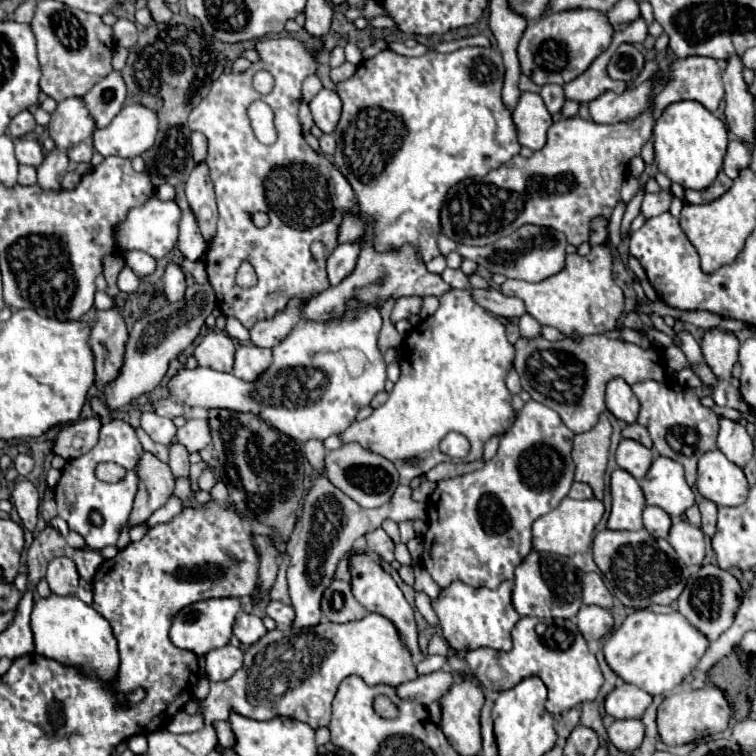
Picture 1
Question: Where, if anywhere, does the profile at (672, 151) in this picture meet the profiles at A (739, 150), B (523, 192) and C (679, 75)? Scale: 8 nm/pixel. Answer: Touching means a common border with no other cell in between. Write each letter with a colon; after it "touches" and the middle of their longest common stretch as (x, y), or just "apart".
A: touches (725, 153)
B: touches (652, 129)
C: touches (686, 99)

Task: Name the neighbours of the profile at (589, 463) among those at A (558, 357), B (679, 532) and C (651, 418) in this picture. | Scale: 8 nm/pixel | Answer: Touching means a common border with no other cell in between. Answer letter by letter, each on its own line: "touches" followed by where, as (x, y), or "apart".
A: touches (593, 426)
B: apart
C: apart

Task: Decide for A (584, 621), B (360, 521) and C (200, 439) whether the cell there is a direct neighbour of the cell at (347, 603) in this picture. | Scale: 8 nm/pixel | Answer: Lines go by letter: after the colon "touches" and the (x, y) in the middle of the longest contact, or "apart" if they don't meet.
A: apart
B: touches (321, 598)
C: apart

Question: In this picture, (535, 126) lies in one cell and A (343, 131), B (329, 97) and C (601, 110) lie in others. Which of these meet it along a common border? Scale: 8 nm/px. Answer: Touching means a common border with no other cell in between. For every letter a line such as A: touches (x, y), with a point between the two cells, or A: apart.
A: touches (516, 128)
B: apart
C: apart

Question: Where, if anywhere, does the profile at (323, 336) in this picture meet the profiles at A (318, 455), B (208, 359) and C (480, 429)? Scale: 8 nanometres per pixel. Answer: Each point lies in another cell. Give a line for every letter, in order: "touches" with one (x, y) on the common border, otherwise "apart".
A: touches (313, 438)
B: touches (214, 369)
C: touches (348, 425)

